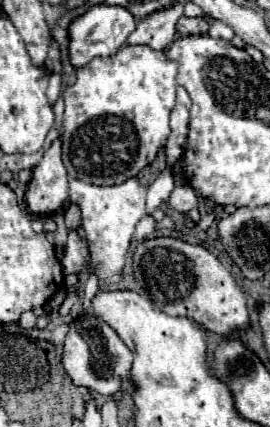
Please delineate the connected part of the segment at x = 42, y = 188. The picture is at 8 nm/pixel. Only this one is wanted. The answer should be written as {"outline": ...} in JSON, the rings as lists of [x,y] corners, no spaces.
{"outline":[[[60,137],[44,151],[40,163],[34,167],[26,189],[26,203],[30,213],[50,215],[64,207],[68,199],[68,171],[62,163]]]}

